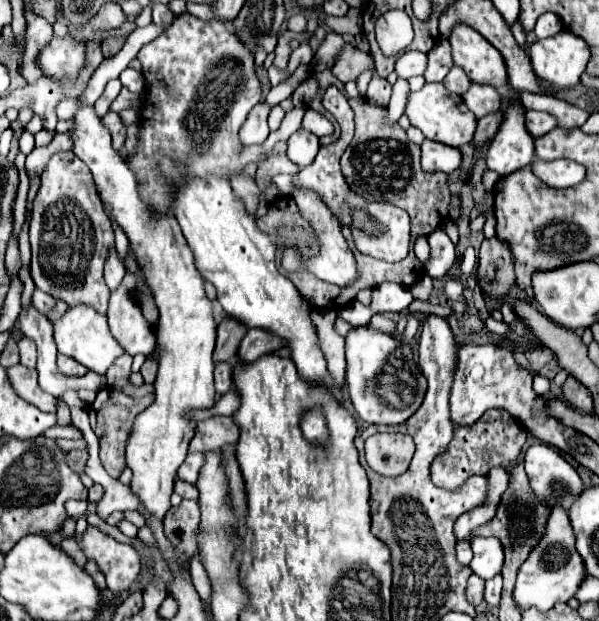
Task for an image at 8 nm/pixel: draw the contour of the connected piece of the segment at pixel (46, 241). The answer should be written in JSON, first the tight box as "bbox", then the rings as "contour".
{"bbox":[29,152,115,314],"contour":[[[57,152],[49,160],[47,170],[41,176],[39,194],[33,202],[29,240],[31,240],[31,278],[39,290],[51,294],[57,300],[67,302],[67,306],[85,304],[95,308],[99,314],[107,312],[109,288],[103,280],[103,264],[105,264],[107,248],[115,242],[113,228],[107,214],[103,212],[101,198],[91,178],[91,170],[73,152]]]}

